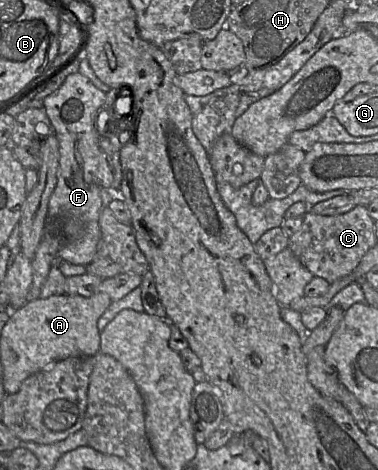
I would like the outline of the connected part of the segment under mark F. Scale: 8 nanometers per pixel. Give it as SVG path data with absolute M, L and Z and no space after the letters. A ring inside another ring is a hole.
M79 72L67 76L62 86L44 100L44 110L59 142L58 181L49 201L48 219L51 220L51 223L55 223L56 229L62 236L62 245L58 256L75 265L86 266L92 262L96 257L98 242L101 239L99 217L104 204L101 197L101 187L97 184L96 172L103 151L99 146L100 136L96 130L95 118L105 100L106 93L98 89Z

